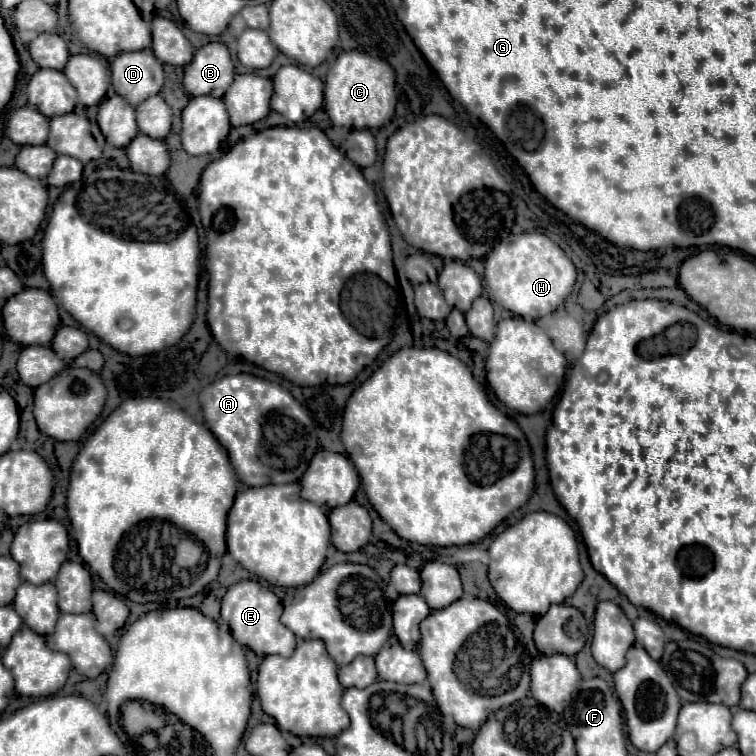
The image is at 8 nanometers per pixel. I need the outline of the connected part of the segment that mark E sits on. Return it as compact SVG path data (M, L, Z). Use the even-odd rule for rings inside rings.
M242 580L230 586L222 598L222 610L230 610L228 624L234 638L242 646L252 648L258 656L268 656L268 654L290 656L294 652L296 636L280 622L280 614L282 614L280 598L268 588L260 586L256 580Z

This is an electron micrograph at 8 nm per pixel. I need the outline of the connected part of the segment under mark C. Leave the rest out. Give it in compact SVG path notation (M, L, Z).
M350 50L342 52L326 76L324 104L330 120L344 128L378 130L394 116L396 108L396 80L394 70L384 60L378 60L366 52Z

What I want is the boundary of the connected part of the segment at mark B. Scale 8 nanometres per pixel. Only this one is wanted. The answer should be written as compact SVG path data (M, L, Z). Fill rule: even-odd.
M210 42L196 50L194 60L184 66L184 86L190 96L222 98L234 80L234 64L222 42Z

